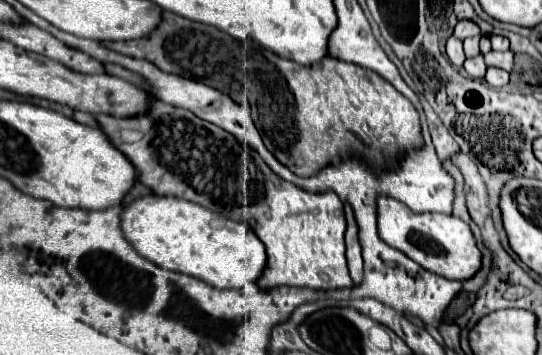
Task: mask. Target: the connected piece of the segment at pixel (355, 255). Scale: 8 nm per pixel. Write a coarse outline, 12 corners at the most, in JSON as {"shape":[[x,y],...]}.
{"shape":[[357,225],[347,227],[345,247],[351,279],[361,283],[363,259]]}

